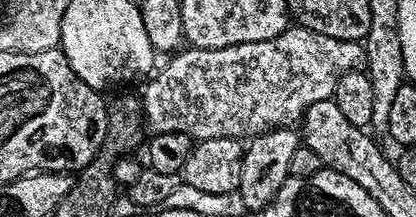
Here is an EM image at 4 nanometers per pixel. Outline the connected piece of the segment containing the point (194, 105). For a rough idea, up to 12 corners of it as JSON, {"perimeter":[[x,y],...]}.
{"perimeter":[[300,26],[189,46],[139,99],[150,133],[296,125],[365,62]]}

